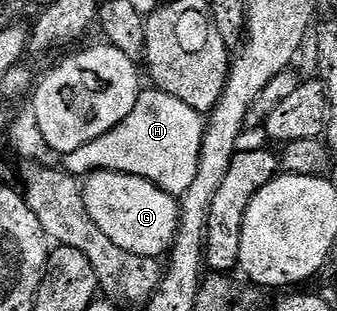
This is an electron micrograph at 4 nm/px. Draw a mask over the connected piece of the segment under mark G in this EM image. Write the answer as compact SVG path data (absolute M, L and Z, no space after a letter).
M94 171L86 176L82 189L89 217L93 217L101 233L105 233L115 245L121 245L121 249L129 253L156 257L166 256L172 250L175 235L179 231L180 200L171 192L150 183L148 179L126 175L124 171Z

